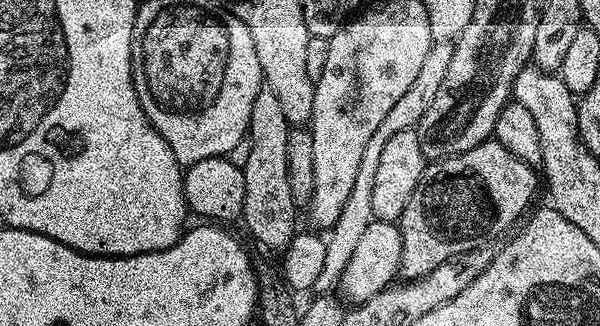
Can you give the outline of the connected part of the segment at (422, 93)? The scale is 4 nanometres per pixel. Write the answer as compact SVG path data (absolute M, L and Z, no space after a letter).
M434 43L423 66L419 69L415 82L411 82L411 86L405 91L403 98L399 98L399 102L395 102L395 106L391 106L387 118L383 118L383 122L379 122L375 134L371 134L370 140L367 141L367 147L363 149L363 158L359 161L355 186L351 186L351 194L343 206L343 214L339 214L339 218L333 223L333 227L328 229L327 235L324 237L323 270L319 270L319 278L313 281L312 291L314 293L329 294L334 291L341 281L343 270L347 268L347 262L351 262L351 254L355 254L355 246L359 243L359 237L365 233L367 226L373 221L371 193L375 186L375 173L379 167L379 157L383 154L383 146L387 146L387 142L394 134L399 134L399 130L416 129L423 114L427 114L427 106L431 106L431 102L439 90L439 85L443 83L443 77L447 74L447 66L453 57L453 44L445 43L447 44Z

